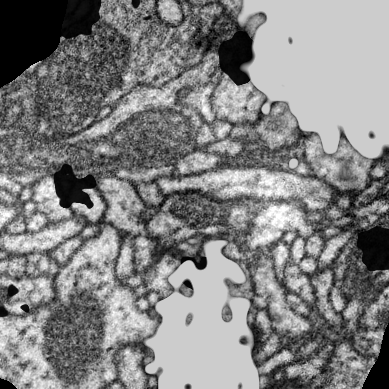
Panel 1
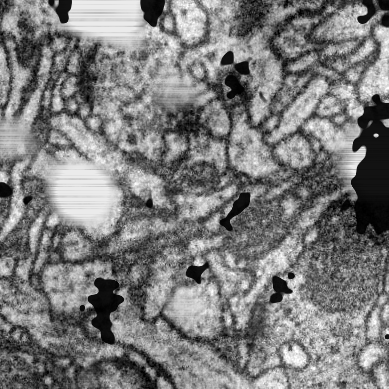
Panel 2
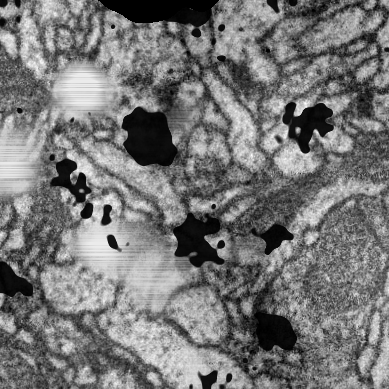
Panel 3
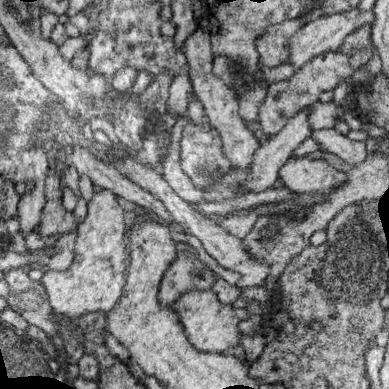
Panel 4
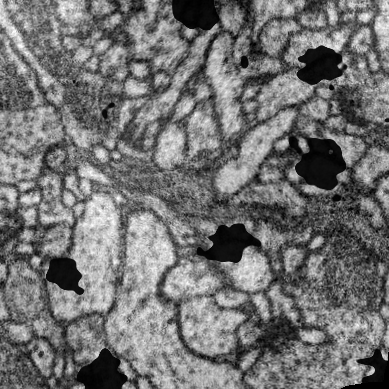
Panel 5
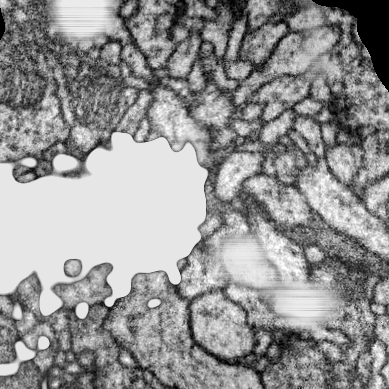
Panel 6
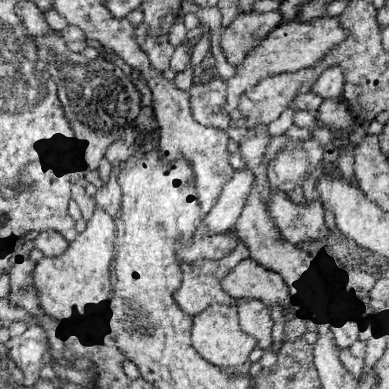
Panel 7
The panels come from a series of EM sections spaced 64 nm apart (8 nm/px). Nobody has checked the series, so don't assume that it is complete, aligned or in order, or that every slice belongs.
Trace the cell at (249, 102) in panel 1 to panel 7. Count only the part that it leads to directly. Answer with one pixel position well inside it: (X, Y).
(216, 335)

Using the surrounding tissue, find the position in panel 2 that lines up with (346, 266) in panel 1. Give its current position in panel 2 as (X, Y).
(27, 191)

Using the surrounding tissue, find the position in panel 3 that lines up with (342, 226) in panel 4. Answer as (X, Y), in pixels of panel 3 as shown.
(335, 229)

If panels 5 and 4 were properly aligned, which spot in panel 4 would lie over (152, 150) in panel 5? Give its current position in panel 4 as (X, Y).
(150, 150)

